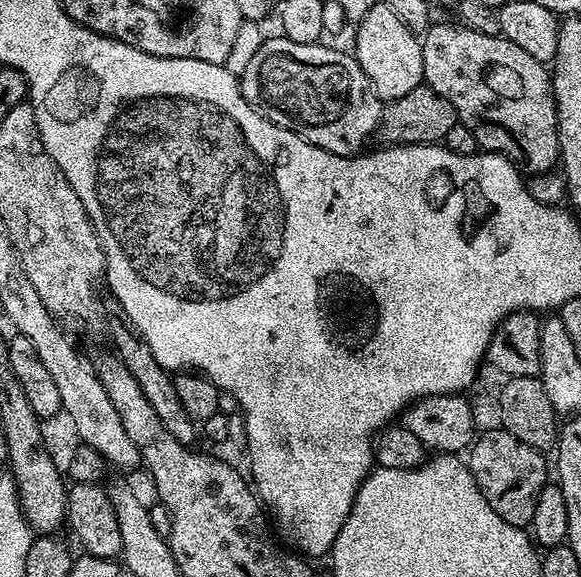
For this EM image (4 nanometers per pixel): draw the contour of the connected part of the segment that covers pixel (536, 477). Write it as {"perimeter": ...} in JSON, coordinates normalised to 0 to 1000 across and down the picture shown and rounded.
{"perimeter":[[[854,744],[854,747],[838,747],[833,754],[830,749],[811,769],[807,776],[809,789],[807,808],[811,818],[835,861],[835,868],[842,868],[849,889],[855,889],[855,896],[862,896],[862,903],[869,903],[876,910],[905,915],[917,896],[917,882],[924,875],[924,861],[931,854],[931,847],[943,842],[945,837],[945,830],[941,830],[945,802],[943,797],[941,802],[935,797],[940,795],[936,783],[919,782],[910,771],[904,771],[904,764],[890,764],[890,757],[883,757],[883,750]]]}

